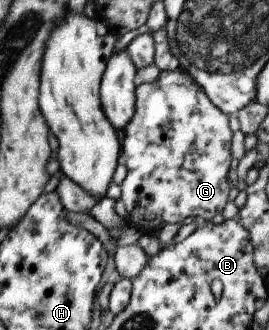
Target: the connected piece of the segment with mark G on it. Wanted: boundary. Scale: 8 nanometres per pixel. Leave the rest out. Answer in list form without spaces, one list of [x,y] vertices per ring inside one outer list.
[[[181,68],[160,71],[155,82],[138,83],[133,116],[120,136],[121,163],[127,168],[127,175],[120,185],[120,199],[127,210],[123,220],[127,226],[136,228],[141,235],[153,236],[165,224],[175,224],[195,216],[211,221],[215,214],[224,211],[231,187],[227,176],[231,174],[233,132],[229,129],[228,120],[229,116],[220,111],[199,84]]]

